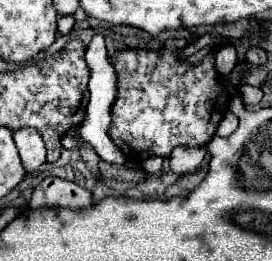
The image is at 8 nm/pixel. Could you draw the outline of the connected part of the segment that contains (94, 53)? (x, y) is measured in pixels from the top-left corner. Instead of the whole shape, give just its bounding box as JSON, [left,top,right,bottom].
[80,33,124,165]

